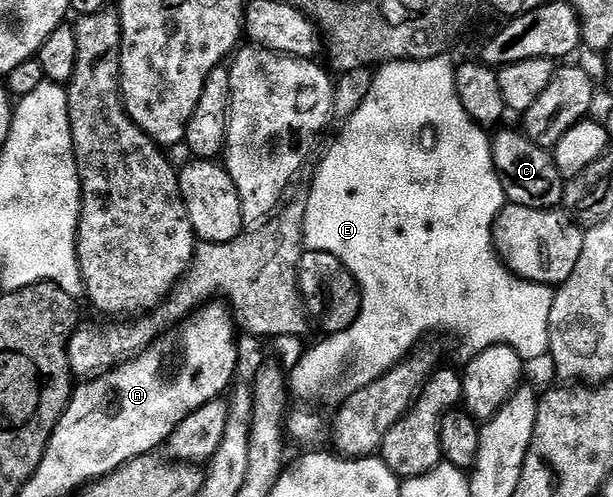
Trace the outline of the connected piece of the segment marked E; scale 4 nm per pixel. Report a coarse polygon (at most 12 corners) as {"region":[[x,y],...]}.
{"region":[[451,56],[390,61],[311,178],[360,314],[290,371],[344,397],[427,333],[549,352],[498,285],[506,198]]}

